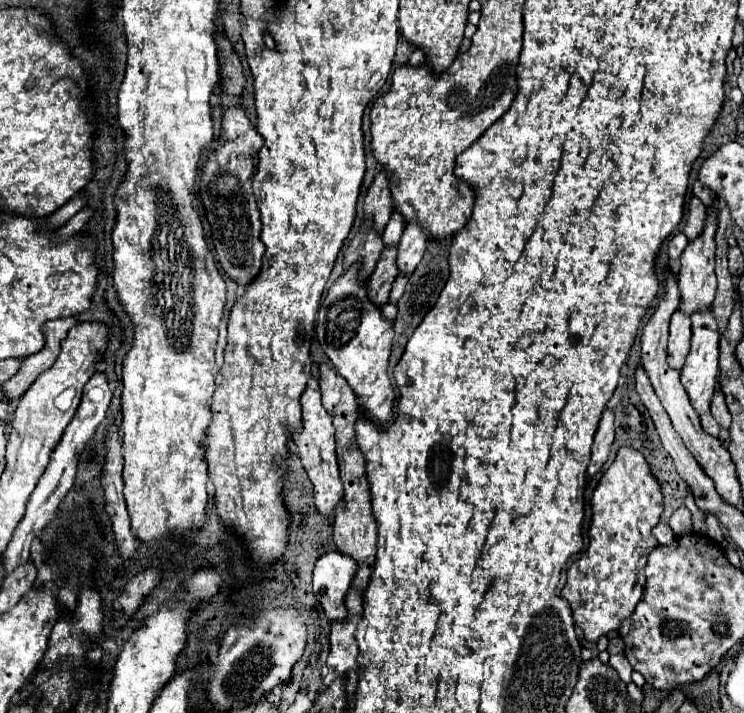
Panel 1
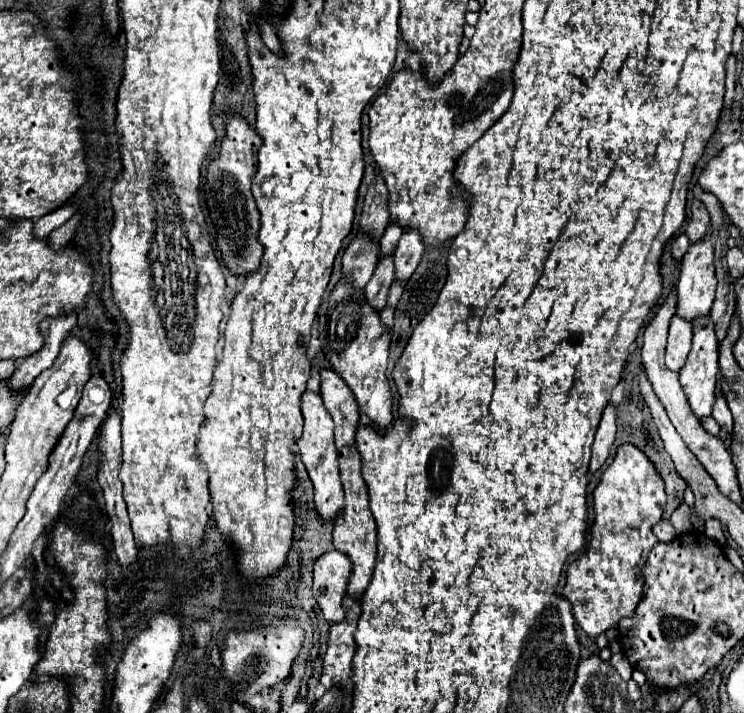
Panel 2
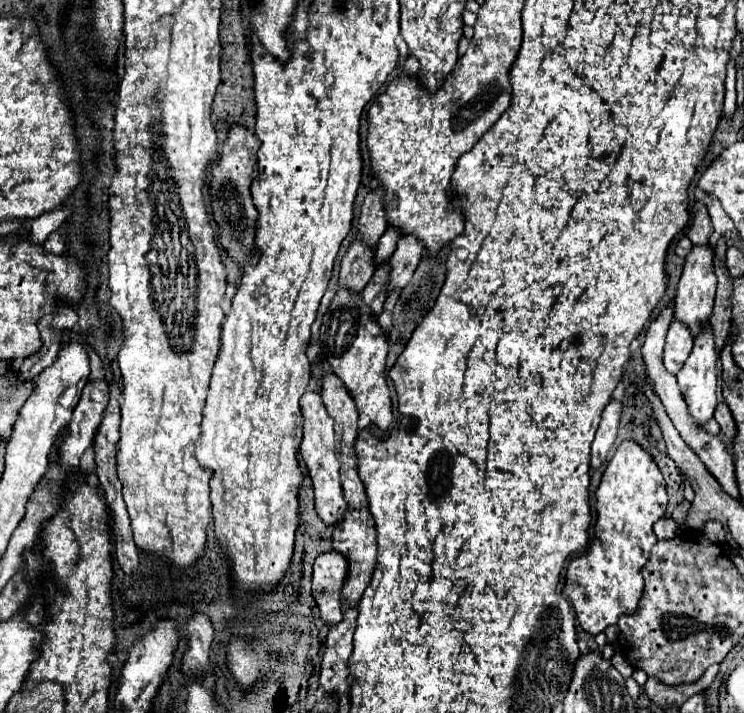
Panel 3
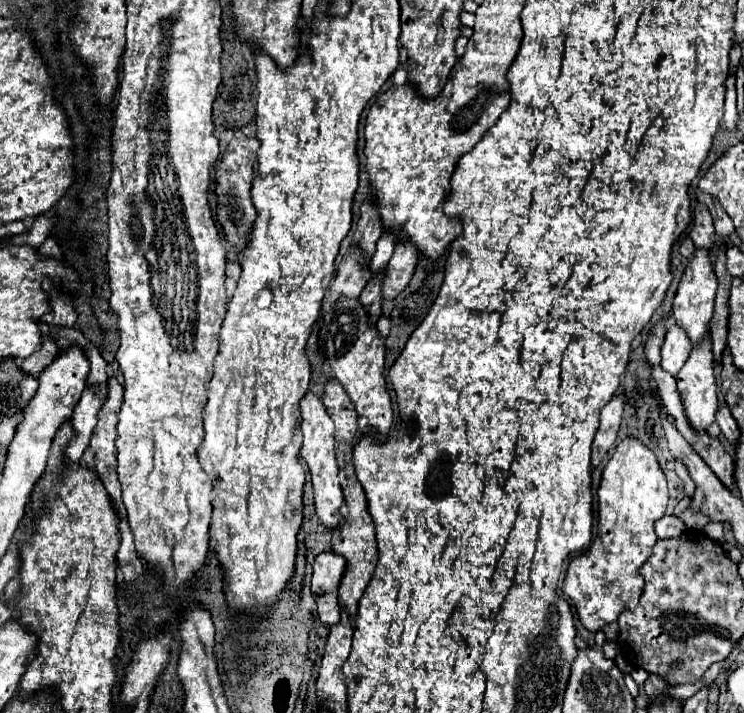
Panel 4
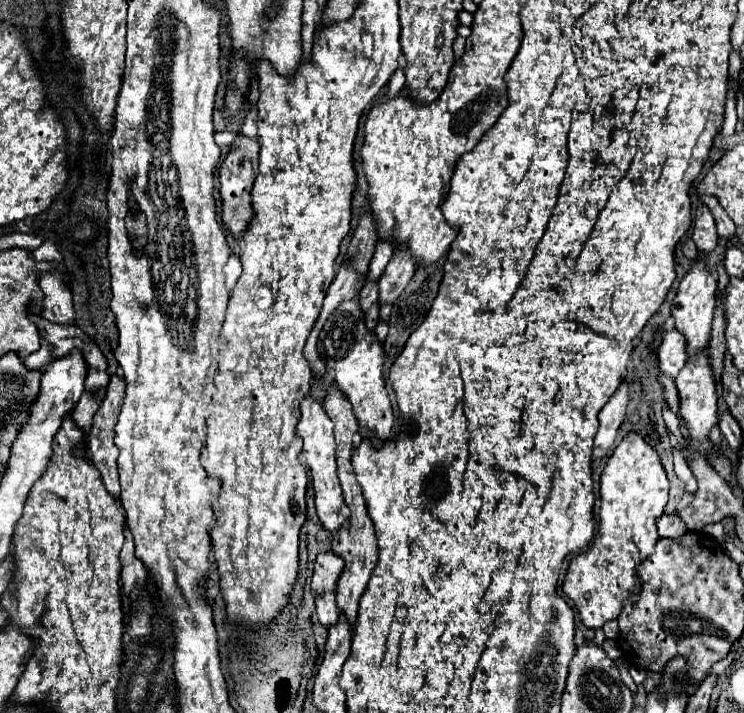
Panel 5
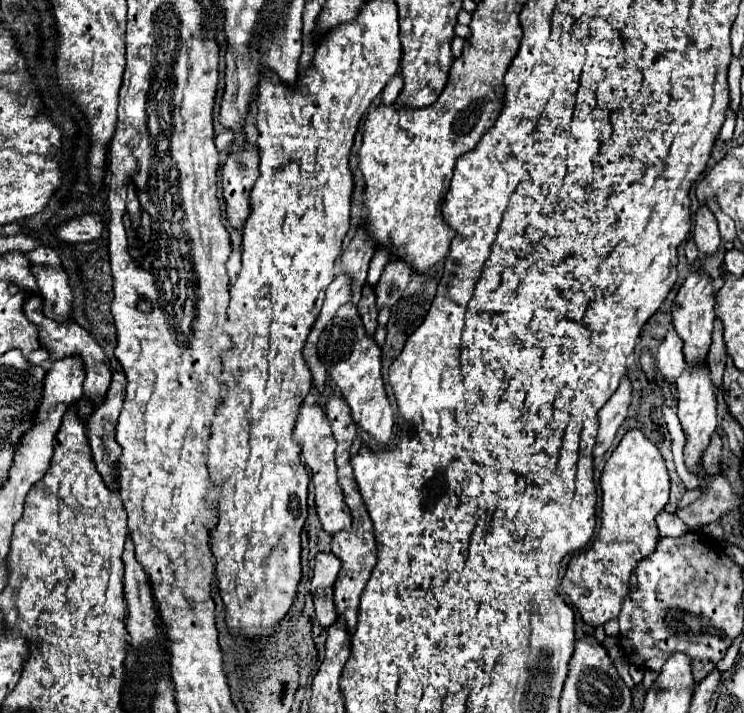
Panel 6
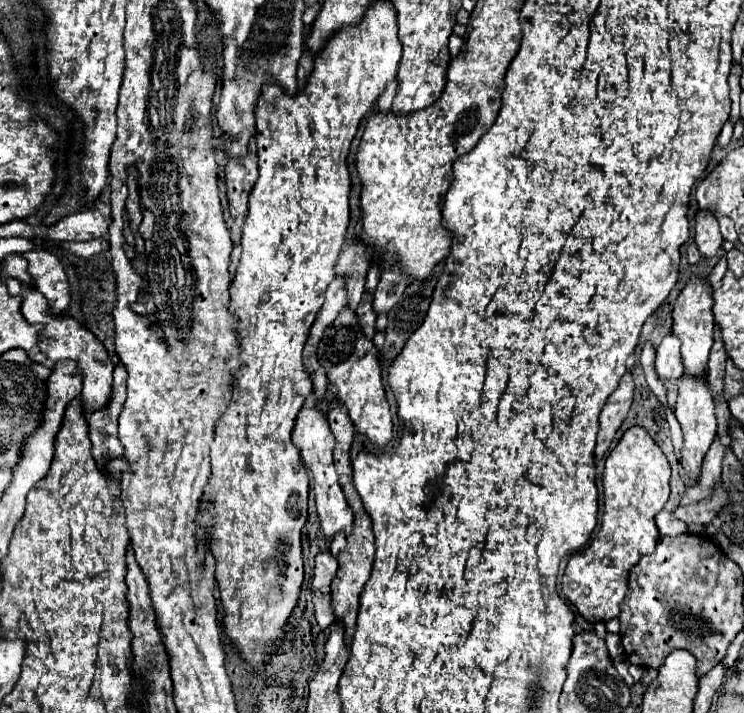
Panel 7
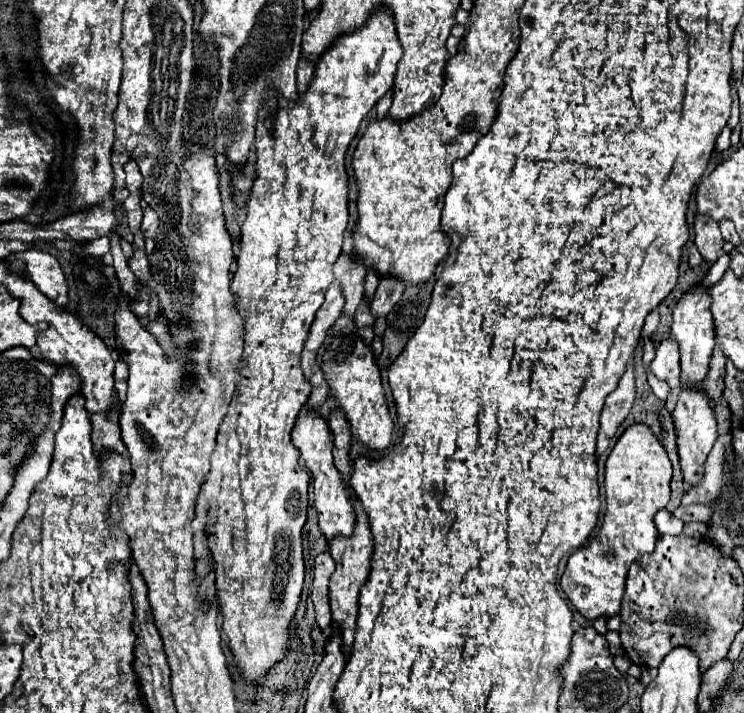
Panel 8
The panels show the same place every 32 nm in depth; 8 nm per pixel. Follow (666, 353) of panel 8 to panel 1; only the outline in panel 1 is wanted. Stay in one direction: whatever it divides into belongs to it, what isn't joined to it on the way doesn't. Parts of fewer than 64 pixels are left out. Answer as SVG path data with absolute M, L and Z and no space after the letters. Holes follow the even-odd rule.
M674 312L670 320L670 338L668 338L668 364L670 368L680 370L690 352L690 318L682 316L682 312Z

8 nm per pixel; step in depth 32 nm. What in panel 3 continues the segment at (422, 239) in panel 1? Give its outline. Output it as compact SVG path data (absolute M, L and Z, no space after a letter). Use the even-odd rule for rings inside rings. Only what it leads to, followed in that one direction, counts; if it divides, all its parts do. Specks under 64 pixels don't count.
M402 236L398 240L398 246L390 258L390 282L388 282L388 294L396 288L404 288L422 256L422 246L414 240L414 236Z

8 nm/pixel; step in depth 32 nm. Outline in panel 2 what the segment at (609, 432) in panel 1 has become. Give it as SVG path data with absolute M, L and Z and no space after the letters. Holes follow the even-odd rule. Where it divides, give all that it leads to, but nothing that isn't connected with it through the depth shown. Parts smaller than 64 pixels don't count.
M606 406L594 444L592 444L592 460L590 460L590 472L596 472L608 458L610 448L614 444L614 436L616 436L616 412L618 406Z

